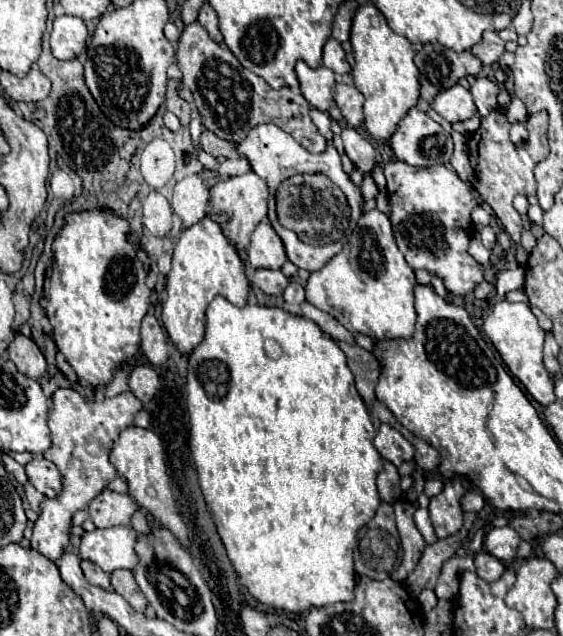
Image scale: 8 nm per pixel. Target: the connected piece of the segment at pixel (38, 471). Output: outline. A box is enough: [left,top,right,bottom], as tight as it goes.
[25,455,61,497]

